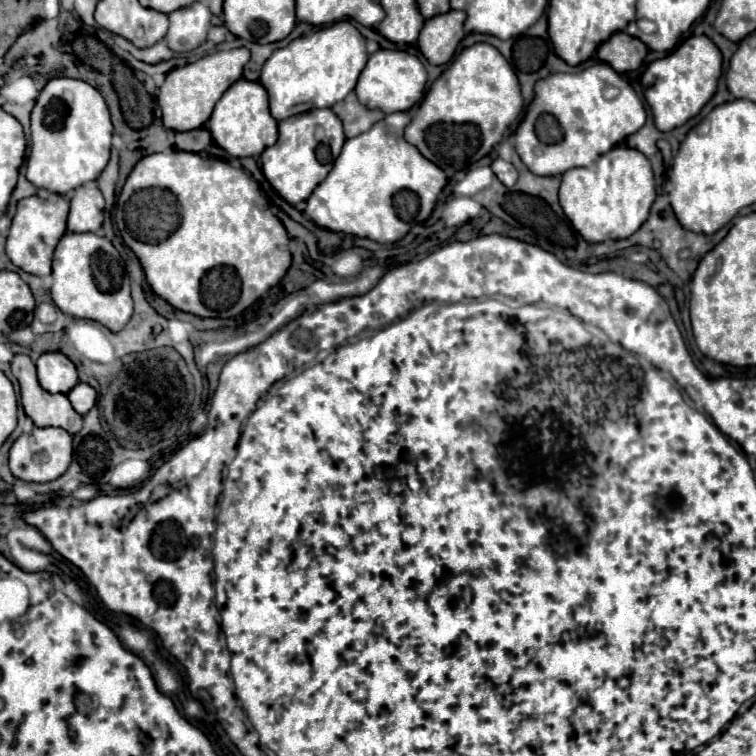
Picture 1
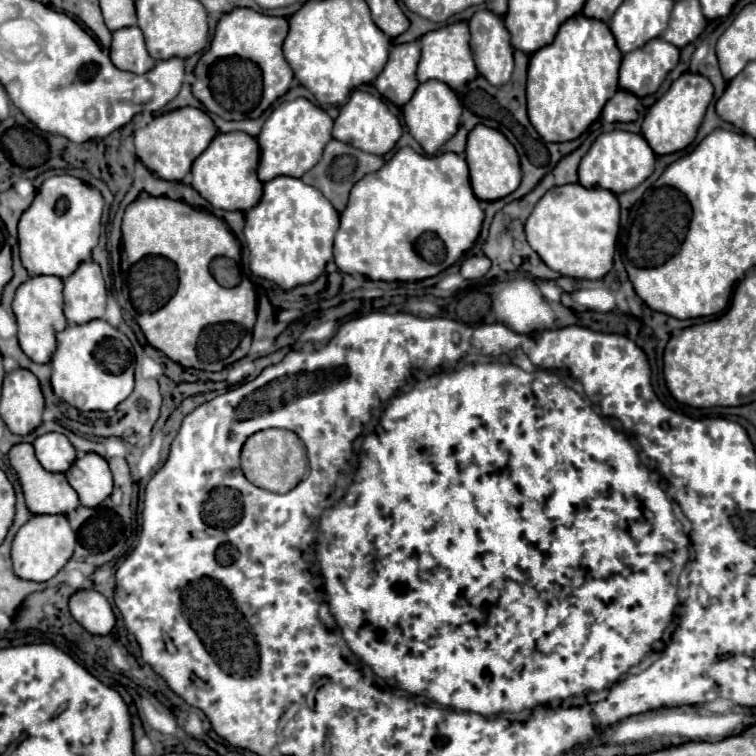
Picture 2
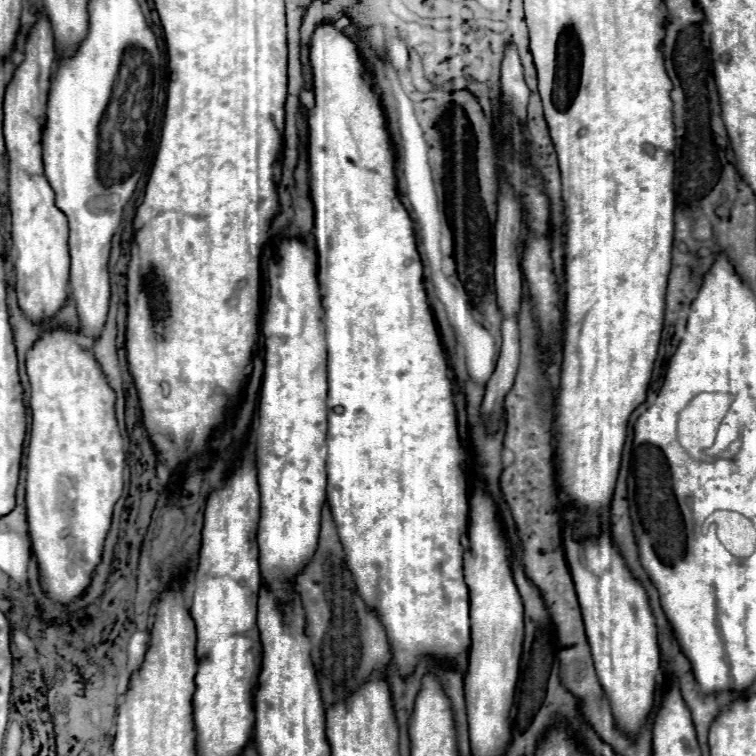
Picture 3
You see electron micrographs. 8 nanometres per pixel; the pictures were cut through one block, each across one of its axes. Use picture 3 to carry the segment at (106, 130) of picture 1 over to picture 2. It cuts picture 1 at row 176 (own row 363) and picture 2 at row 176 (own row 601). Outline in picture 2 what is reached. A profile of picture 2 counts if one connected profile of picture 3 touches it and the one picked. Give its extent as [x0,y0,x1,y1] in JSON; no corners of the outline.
[18,174,104,278]

